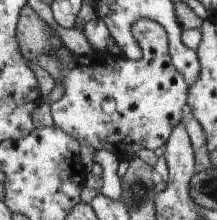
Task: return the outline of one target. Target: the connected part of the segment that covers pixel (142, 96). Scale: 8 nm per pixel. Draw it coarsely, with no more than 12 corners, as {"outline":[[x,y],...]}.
{"outline":[[132,26],[140,60],[53,56],[53,126],[99,157],[164,146],[187,111],[165,28]]}

